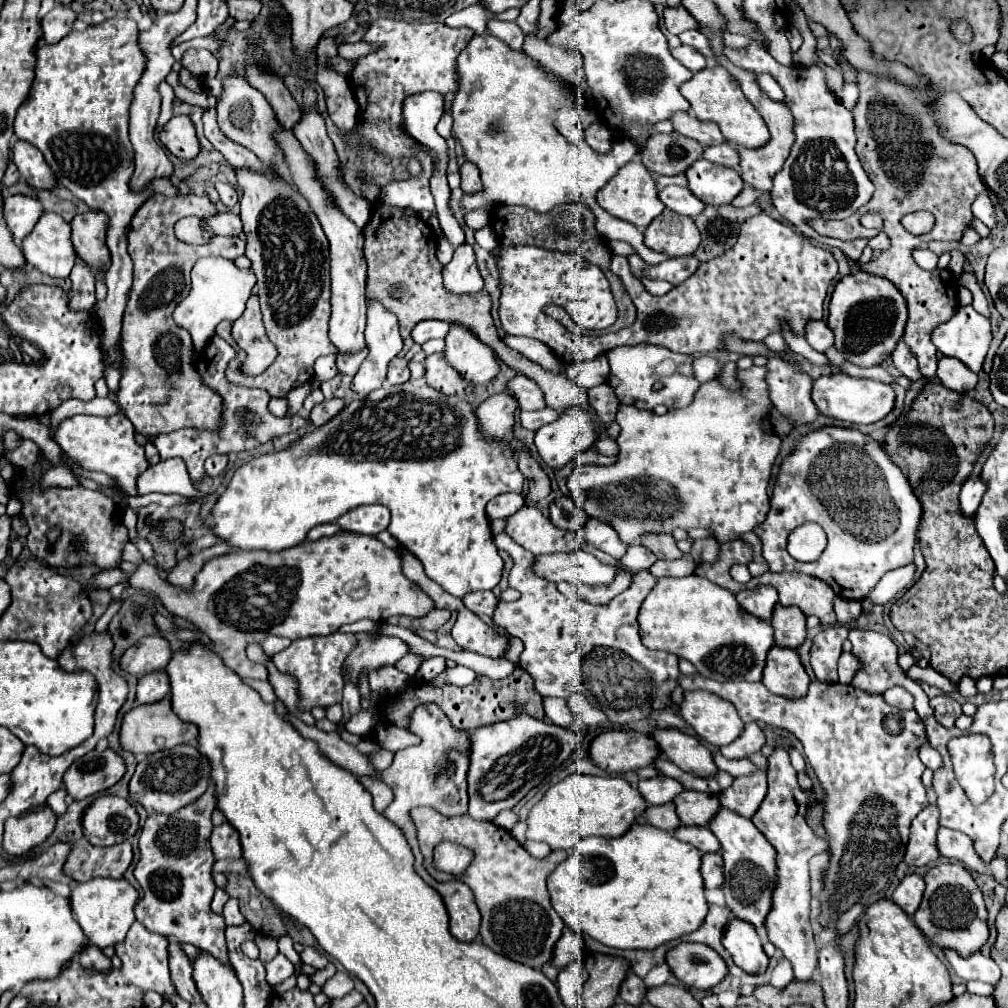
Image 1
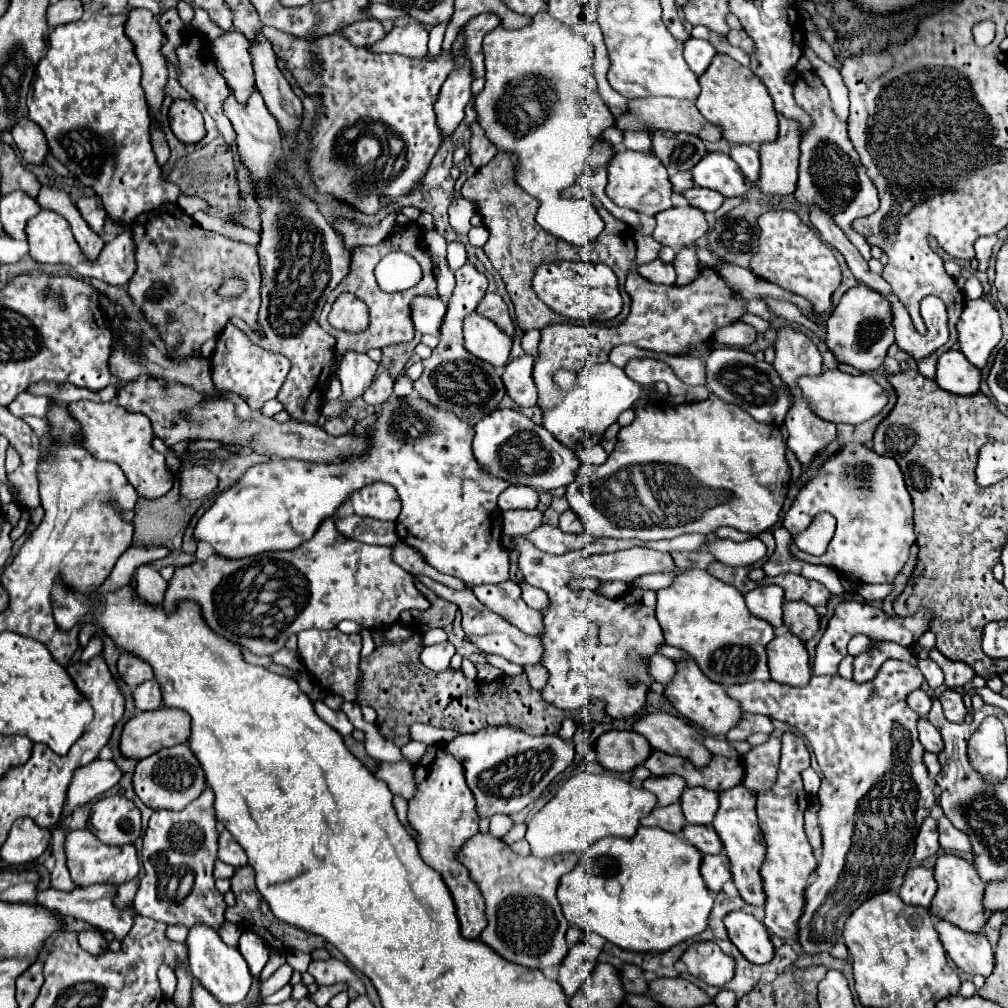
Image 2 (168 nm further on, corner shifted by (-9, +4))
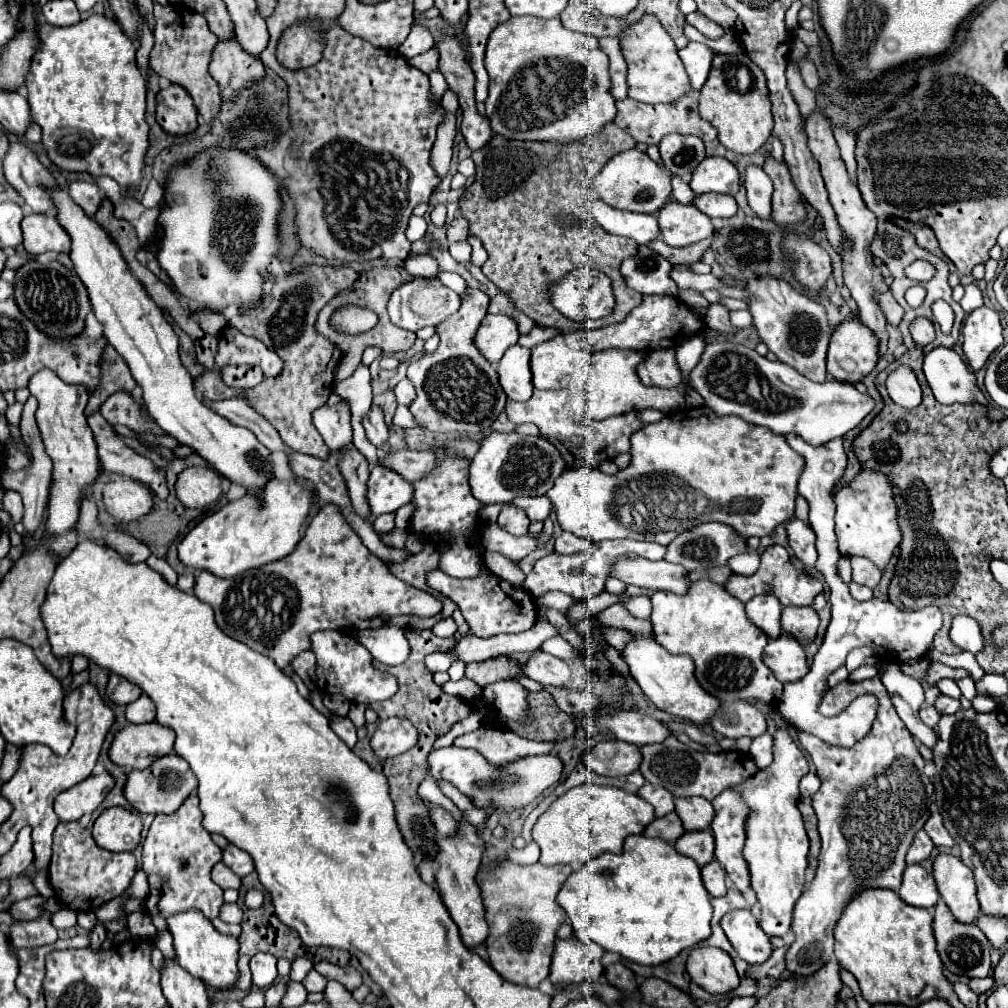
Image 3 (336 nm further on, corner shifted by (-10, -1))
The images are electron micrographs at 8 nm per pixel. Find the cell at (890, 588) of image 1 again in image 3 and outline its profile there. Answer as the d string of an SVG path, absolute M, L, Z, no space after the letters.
M851 583L849 589L851 589L851 595L853 595L857 601L867 601L867 599L873 597L873 589L869 589L869 587L865 587L865 585Z

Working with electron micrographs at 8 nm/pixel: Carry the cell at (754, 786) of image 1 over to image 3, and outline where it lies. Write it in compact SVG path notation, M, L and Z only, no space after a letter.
M763 733L761 737L753 739L749 755L753 757L755 765L759 771L763 771L767 765L771 765L771 757L773 757L773 737L769 733Z

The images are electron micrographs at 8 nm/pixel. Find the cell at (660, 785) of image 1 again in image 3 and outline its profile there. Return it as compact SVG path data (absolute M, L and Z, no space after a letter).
M645 783L641 789L639 789L639 795L647 801L647 803L651 803L653 807L655 807L655 815L657 817L663 817L663 815L667 815L667 813L671 813L673 811L673 795L667 791L667 789L663 789L663 787L655 787L655 785L651 785L651 783Z

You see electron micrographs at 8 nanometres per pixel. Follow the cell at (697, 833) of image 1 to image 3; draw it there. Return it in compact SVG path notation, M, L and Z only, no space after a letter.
M687 831L677 839L677 851L695 859L697 865L705 865L713 859L715 841L709 831Z

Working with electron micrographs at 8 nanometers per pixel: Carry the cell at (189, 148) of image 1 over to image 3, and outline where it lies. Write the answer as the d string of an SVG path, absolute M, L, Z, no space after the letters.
M171 85L157 95L157 121L171 135L187 135L199 127L197 109L189 97L189 93Z

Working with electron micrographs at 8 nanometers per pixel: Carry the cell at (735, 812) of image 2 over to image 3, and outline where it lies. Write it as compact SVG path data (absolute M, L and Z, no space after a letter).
M733 789L723 791L719 797L715 797L713 801L715 807L715 819L711 823L713 835L715 835L715 859L723 865L723 869L727 871L729 879L735 883L735 887L745 893L751 885L749 885L749 869L747 869L747 861L743 857L743 841L747 839L745 833L745 823L747 823L747 803L743 801L743 797L739 797L739 793L735 793Z

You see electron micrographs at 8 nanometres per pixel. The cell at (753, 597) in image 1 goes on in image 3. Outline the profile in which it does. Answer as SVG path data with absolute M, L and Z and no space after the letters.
M759 595L753 597L747 605L747 617L763 629L771 639L779 637L781 633L781 603L777 597L771 595Z

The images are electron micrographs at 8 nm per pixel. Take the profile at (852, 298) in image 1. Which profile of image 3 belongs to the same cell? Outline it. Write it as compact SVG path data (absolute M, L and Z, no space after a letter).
M857 317L835 327L827 353L827 373L839 381L857 383L879 361L879 343Z

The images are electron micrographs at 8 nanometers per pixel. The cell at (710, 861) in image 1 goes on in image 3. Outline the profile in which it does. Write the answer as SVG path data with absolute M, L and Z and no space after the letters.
M711 861L701 867L701 877L703 885L713 897L723 897L725 895L725 869L719 865L719 861Z

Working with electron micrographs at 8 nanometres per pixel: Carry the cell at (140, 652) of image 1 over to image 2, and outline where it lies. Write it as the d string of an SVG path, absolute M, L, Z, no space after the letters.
M122 652L118 658L118 674L130 688L152 680L150 666L142 664L142 660L134 660L134 656L126 656L126 652Z

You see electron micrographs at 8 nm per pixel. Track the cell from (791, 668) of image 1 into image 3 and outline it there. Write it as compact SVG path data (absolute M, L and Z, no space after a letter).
M781 631L777 639L767 643L763 661L781 683L799 681L809 671L803 645L799 645L799 641L795 641L795 637L785 631Z

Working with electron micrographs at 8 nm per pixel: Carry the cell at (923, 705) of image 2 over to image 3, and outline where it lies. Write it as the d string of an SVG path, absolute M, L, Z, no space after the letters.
M923 707L923 709L919 711L919 717L921 717L921 721L923 721L925 725L929 725L929 727L935 727L941 715L937 713L937 709L935 709L935 707Z

